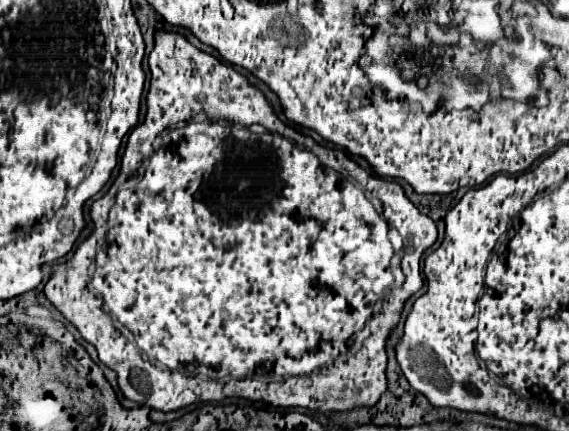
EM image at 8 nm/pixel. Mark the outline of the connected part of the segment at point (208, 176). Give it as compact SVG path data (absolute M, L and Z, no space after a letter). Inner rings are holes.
M158 31L158 33L156 33L156 45L154 45L154 49L152 49L152 53L150 53L150 57L148 57L148 65L150 65L150 73L152 73L152 79L150 79L150 91L148 91L148 97L146 97L146 105L148 105L148 113L146 113L146 121L144 121L144 123L142 123L142 125L138 125L138 127L134 127L134 129L133 129L133 130L132 130L132 131L131 131L131 132L130 132L130 134L129 134L129 139L128 139L128 142L127 142L127 146L126 146L126 149L125 149L125 152L124 152L124 153L123 153L123 155L122 155L122 156L121 156L121 168L120 168L120 169L121 169L121 170L120 170L120 173L119 173L119 175L118 175L118 177L117 177L117 179L116 179L116 180L115 180L115 181L114 181L114 182L113 182L113 183L112 183L112 185L111 185L111 187L110 187L110 189L109 189L109 190L108 190L108 192L107 192L107 193L106 193L106 194L105 194L105 195L104 195L104 196L102 196L102 197L101 197L101 198L99 198L99 199L98 199L98 200L96 200L96 201L98 201L98 207L100 207L100 209L102 209L102 199L115 199L115 197L116 197L116 203L114 203L114 207L112 207L112 211L110 211L110 217L108 217L108 227L110 227L110 231L108 231L108 235L106 235L106 241L108 241L108 243L106 243L106 251L104 251L104 249L102 249L102 251L100 251L100 253L96 253L96 245L98 245L98 239L100 239L100 237L102 237L102 233L104 233L104 231L106 231L106 223L96 223L96 221L104 221L104 219L102 219L102 217L94 217L94 215L96 215L96 203L93 203L93 204L92 204L92 207L91 207L91 209L90 209L90 213L89 213L89 219L90 219L90 222L91 222L91 224L92 224L92 225L93 225L93 230L95 230L95 231L93 231L93 232L92 232L92 233L91 233L91 235L90 235L90 236L89 236L89 237L87 237L87 238L88 238L88 239L86 239L86 241L83 241L83 242L81 242L81 243L79 243L79 244L78 244L78 245L77 245L77 246L79 246L79 247L78 247L78 251L76 251L76 253L74 253L74 257L72 257L72 259L70 259L70 261L68 261L68 263L66 263L66 265L58 265L58 267L54 267L54 275L52 275L52 279L50 279L50 281L48 281L48 283L46 283L46 287L44 287L44 293L46 293L46 297L48 297L48 299L50 299L50 301L52 301L52 303L54 303L54 307L56 307L56 309L58 309L58 311L62 311L62 313L72 313L72 281L80 281L80 285L90 285L90 271L88 271L88 269L89 269L89 267L90 267L90 265L91 265L91 264L92 264L92 262L93 262L93 259L96 259L96 263L98 263L98 269L96 269L96 275L94 275L94 279L92 279L92 287L94 287L94 293L96 293L96 295L98 295L98 297L102 297L102 303L104 303L104 309L106 309L106 311L108 311L108 315L110 315L110 319L112 319L112 321L120 321L120 323L122 323L122 325L124 325L124 327L128 327L128 329L130 329L130 331L132 331L132 337L134 337L134 341L130 341L130 339L126 339L126 337L124 337L124 335L122 335L122 333L120 333L120 331L118 331L118 329L116 329L116 327L114 327L114 325L112 325L112 323L110 323L110 325L108 325L108 323L106 323L106 321L102 321L102 317L100 317L100 311L98 311L98 313L92 313L92 319L90 319L90 327L86 327L86 329L80 329L80 333L82 333L82 337L84 337L84 339L86 339L86 341L88 341L88 343L92 343L92 345L94 345L94 347L96 347L96 349L98 349L98 357L100 357L100 361L102 361L102 363L106 363L106 365L108 365L108 367L110 367L110 369L114 369L114 371L116 371L116 373L118 373L118 385L120 385L120 389L122 389L122 391L124 391L124 395L126 395L126 397L128 397L128 399L132 399L132 401L136 401L136 403L140 403L140 405L146 405L146 407L150 407L150 409L160 409L160 411L174 411L174 409L180 409L180 407L186 407L186 405L190 405L190 403L200 403L200 401L222 401L222 399L226 399L226 397L244 397L244 399L252 399L252 401L266 401L266 403L270 403L270 405L274 405L274 407L290 407L290 405L300 405L300 407L308 407L308 409L312 409L312 411L318 411L318 413L322 413L322 415L328 415L328 413L332 413L332 411L348 411L348 409L352 409L352 407L360 407L360 405L374 405L374 403L376 403L376 401L378 401L378 399L380 399L380 395L382 395L382 393L384 393L384 391L386 391L386 373L384 373L384 371L386 371L386 361L388 361L388 357L386 357L386 351L384 351L384 345L386 345L386 339L388 339L388 333L390 333L390 329L392 329L392 327L394 327L394 325L396 325L396 321L394 321L394 311L396 311L396 309L398 309L398 313L400 313L400 309L402 309L402 305L404 305L404 301L406 301L406 299L408 299L408 297L410 297L410 295L414 295L414 293L416 293L416 291L418 291L418 289L420 289L420 287L422 287L422 285L424 285L424 283L422 283L422 277L420 277L420 257L422 257L422 253L424 253L424 251L426 251L426 249L428 249L428 247L432 247L432 245L434 245L434 241L436 241L436 225L434 225L434 221L432 221L432 219L430 219L430 217L426 217L426 215L422 215L422 213L418 213L418 209L416 209L416 207L414 207L414 205L412 205L412 203L410 203L410 199L408 199L408 197L406 197L406 195L404 195L404 189L402 189L402 187L400 187L400 185L398 185L398 183L396 183L396 181L386 181L386 179L380 179L380 177L376 177L376 175L370 175L370 173L368 173L368 171L364 171L364 169L360 169L360 167L358 167L358 165L356 165L356 163L354 163L354 161L350 161L350 159L348 159L348 157L346 157L346 159L344 159L344 165L340 165L340 169L348 169L348 177L352 177L352 181L358 181L358 183L360 183L360 185L364 185L364 189L368 189L368 191L370 191L370 193L374 193L374 195L376 195L376 197L378 197L378 199L380 199L380 203L382 203L382 205L384 205L384 219L386 219L386 221L388 221L388 223L390 223L390 225L392 225L392 227L396 227L396 229L398 229L398 233L400 233L400 235L402 235L402 239L404 239L404 241L410 241L410 243L406 243L406 245L404 245L404 247L402 247L402 259L400 259L400 267L402 267L402 271L404 271L404 275L406 275L406 279L404 279L404 283L402 283L402 285L400 285L400 287L396 287L396 289L394 289L394 291L392 291L392 293L388 293L388 291L390 291L390 285L392 285L392 283L394 283L394 277L392 277L392 271L390 271L390 259L392 259L392 255L394 255L394 249L392 249L392 245L390 245L390 241L388 241L388 223L386 223L386 221L384 221L384 219L382 219L382 215L378 215L378 213L376 213L376 209L374 209L374 205L372 205L372 201L368 201L368 197L366 197L366 195L364 195L364 191L362 191L362 189L360 189L360 187L358 187L358 185L356 185L356 183L352 183L352 181L350 181L350 179L348 179L348 177L344 177L344 175L340 175L340 173L336 173L336 171L332 171L332 169L330 169L330 167L326 167L326 165L322 165L322 163L320 163L320 161L318 161L318 157L316 157L316 155L314 155L314 153L310 153L310 151L304 151L304 149L300 149L300 147L298 147L298 145L296 145L296 143L294 143L294 141L290 141L290 135L292 135L292 129L290 129L290 127L286 127L286 125L284 125L284 123L282 123L282 121L280 121L280 119L278 119L278 117L276 117L276 115L274 115L274 111L272 111L272 109L270 109L270 105L268 105L268 103L266 103L266 97L264 97L264 95L262 95L262 93L260 93L260 89L258 89L258 87L252 87L252 85L250 85L250 83L248 83L248 81L246 81L246 79L244 79L244 77L242 77L242 75L240 75L240 73L236 73L236 71L234 71L234 69L232 69L232 67L228 67L228 65L222 65L222 63L220 63L220 61L218 61L218 59L216 59L216 57L212 57L212 55L208 55L208 53L202 53L202 51L198 51L198 49L196 49L196 47L194 47L194 45L190 45L190 43L188 43L188 41L186 41L186 39L184 39L184 37L182 37L182 35L180 35L180 33L166 33L166 31ZM214 97L226 97L226 113L236 113L236 123L238 123L238 121L240 121L240 123L244 123L244 125L264 125L264 127L266 127L266 129L268 129L268 131L266 131L266 129L262 129L262 127L242 127L242 125L230 125L230 123L226 123L226 127L224 127L224 125L222 125L222 123L216 123L216 121L210 121L210 119L208 119L208 117L214 117L214 111L216 111L216 109L214 109L214 101L216 101L216 99L214 99ZM200 113L202 113L202 115L204 115L204 119L206 119L206 121L200 121L200 123L198 123L198 121L190 121L190 119L194 119L194 117L196 117L196 115L200 115ZM184 121L190 121L190 123L188 123L188 129L170 129L170 131L166 131L166 133L162 133L162 131L164 131L164 129L168 129L168 125L178 125L178 123L184 123ZM154 139L156 139L156 141L158 141L158 143L156 143L156 151L154 151L154 155L152 155L152 157L150 157L150 159L148 159L148 167L146 167L146 171L144 171L144 175L142 175L142 177L140 177L140 179L138 179L138 181L136 181L136 183L134 183L134 185L132 185L132 187L130 187L130 189L122 189L122 191L119 191L119 186L120 186L120 184L121 184L121 183L124 183L124 181L126 181L126 180L128 180L128 179L129 179L129 178L131 178L131 177L134 177L134 176L135 176L135 175L136 175L136 174L137 174L137 171L138 171L138 169L139 169L139 167L140 167L140 165L141 165L141 161L142 161L142 158L143 158L143 154L142 154L142 153L144 153L144 147L146 147L146 145L153 145L153 141L154 141ZM386 293L388 293L388 301L386 301L386 303L384 303L384 305L382 305L382 309L380 309L380 317L376 317L376 319L372 319L372 321L368 321L368 319L370 319L370 317L372 317L372 315L374 315L374 305L376 305L376 303L378 303L378 301L380 301L380 299L382 299L382 297L384 297L384 295L386 295ZM366 323L370 323L370 341L366 341L366 347L362 347L362 349L360 349L360 351L356 351L356 349L354 349L354 335L356 335L356 333L358 333L358 331L362 331L362 329L364 329L364 325L366 325ZM168 369L170 369L170 373L186 373L186 375L190 375L190 377L192 377L192 379L170 379L170 377L168 377Z

